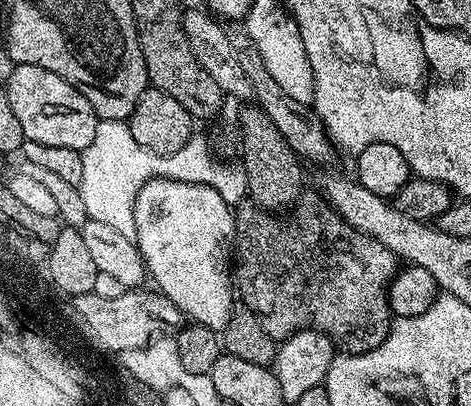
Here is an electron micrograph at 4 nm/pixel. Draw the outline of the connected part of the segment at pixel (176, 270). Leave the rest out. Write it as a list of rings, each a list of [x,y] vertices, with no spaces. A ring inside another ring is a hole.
[[[152,179],[138,190],[137,197],[134,199],[134,226],[136,228],[135,243],[141,256],[145,259],[146,273],[154,280],[156,291],[166,296],[173,305],[181,311],[192,323],[202,324],[210,328],[212,332],[218,334],[224,333],[227,326],[227,318],[231,318],[231,310],[235,306],[235,284],[231,279],[231,257],[235,252],[235,237],[237,235],[237,222],[234,213],[229,212],[229,204],[222,193],[217,192],[211,186],[206,184],[192,184],[186,180],[164,180]]]

